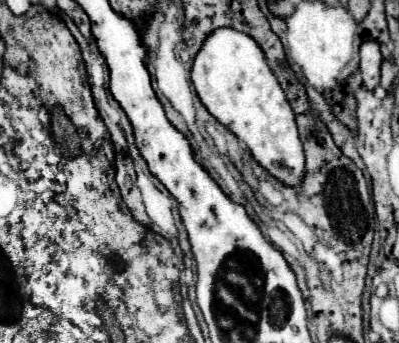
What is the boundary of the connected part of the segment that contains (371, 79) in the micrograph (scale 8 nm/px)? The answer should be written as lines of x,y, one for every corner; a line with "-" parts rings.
363,43
361,45
361,51
359,51
359,57
361,57
361,63
359,63
359,71
363,75
363,87
373,91
377,85
379,85
379,77
381,77
381,63
383,63
383,57
381,57
381,51
379,51
379,45
377,43

